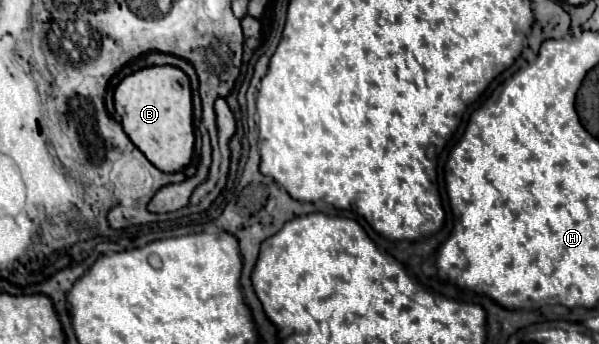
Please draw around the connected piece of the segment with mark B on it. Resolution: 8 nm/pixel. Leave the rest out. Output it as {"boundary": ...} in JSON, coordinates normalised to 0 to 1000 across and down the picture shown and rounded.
{"boundary":[[[250,192],[234,209],[210,221],[190,267],[190,314],[200,331],[200,355],[214,401],[237,436],[237,448],[264,483],[270,500],[297,500],[317,477],[324,442],[324,378],[321,378],[321,256],[314,221],[290,192]]]}

